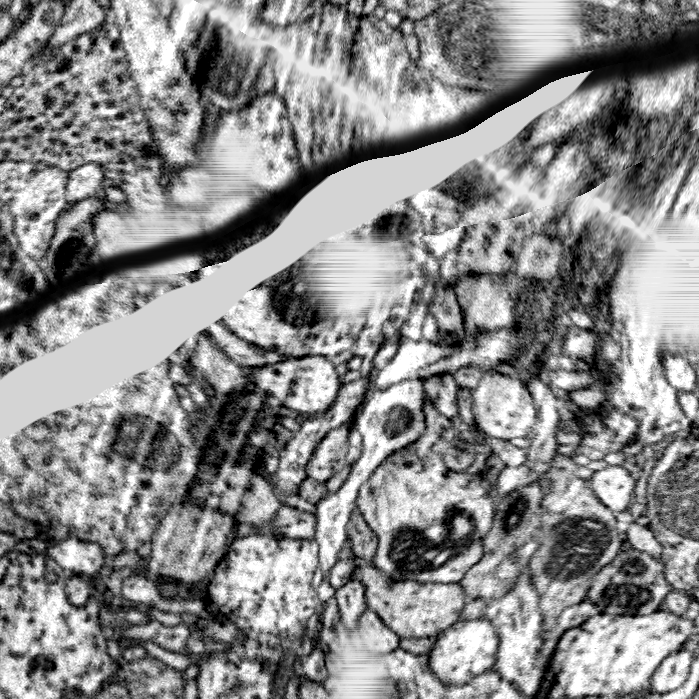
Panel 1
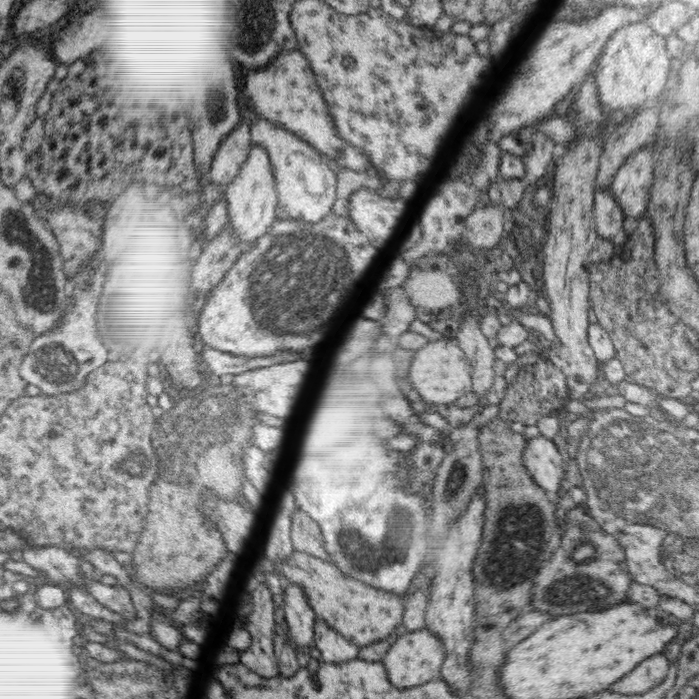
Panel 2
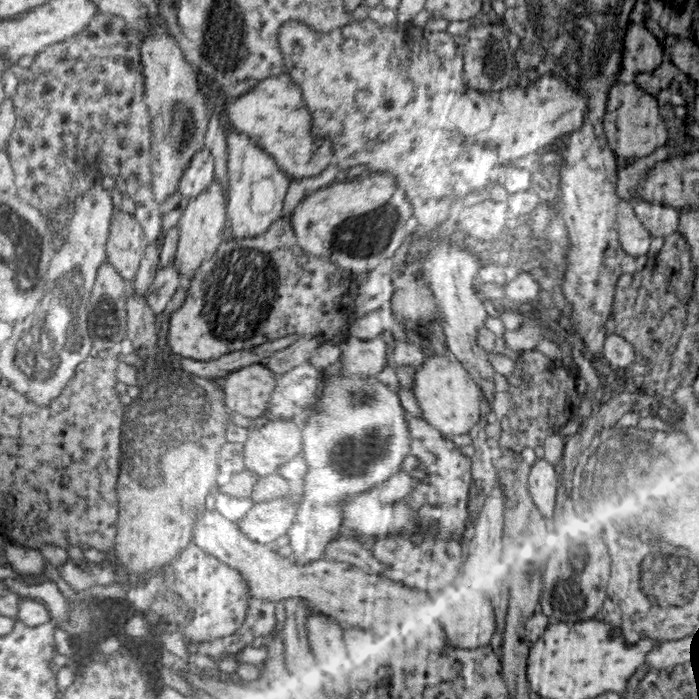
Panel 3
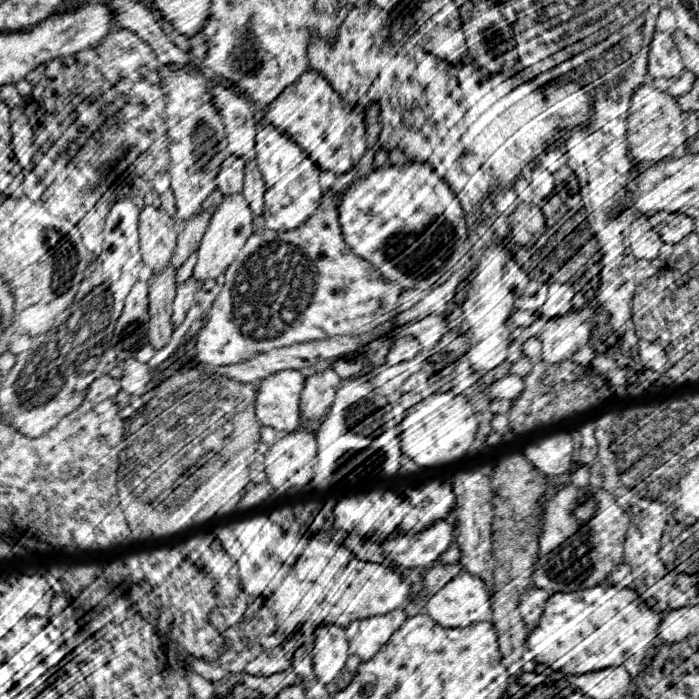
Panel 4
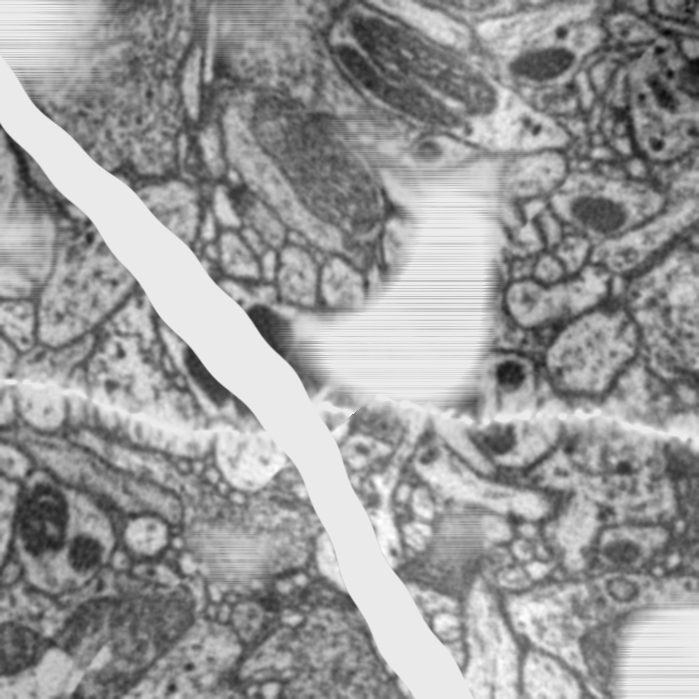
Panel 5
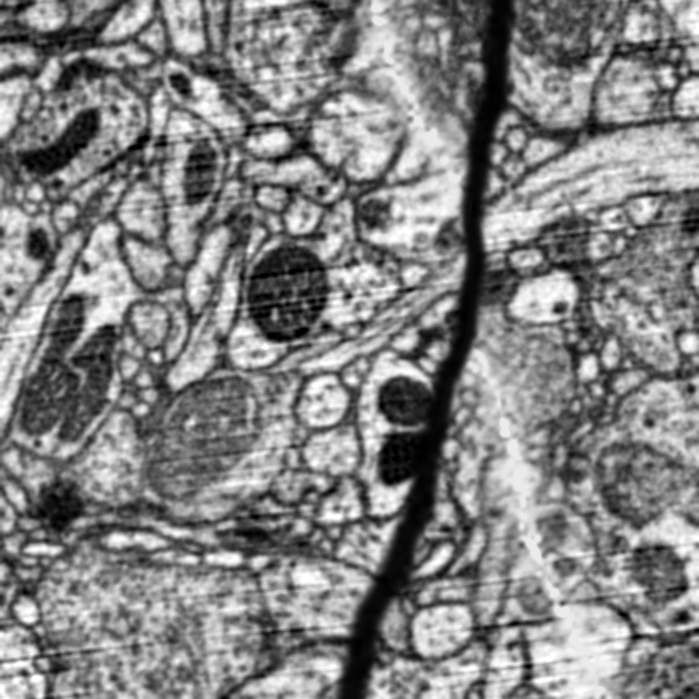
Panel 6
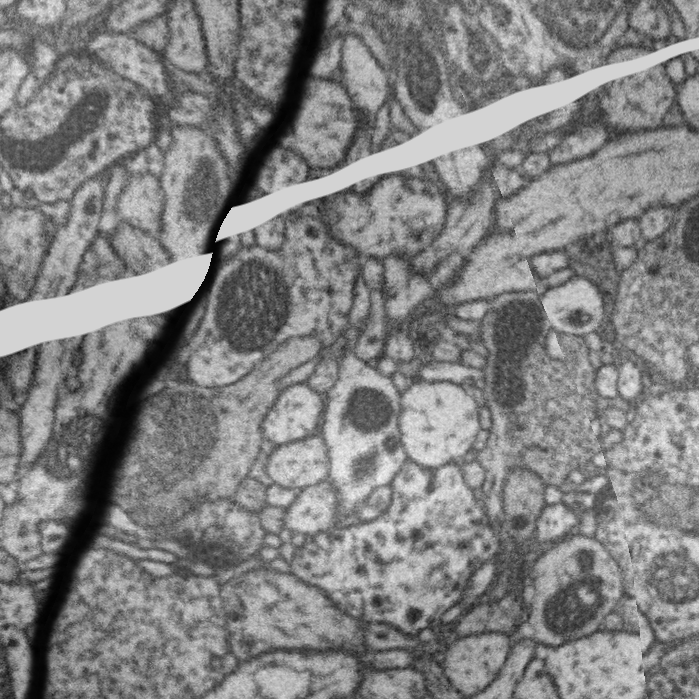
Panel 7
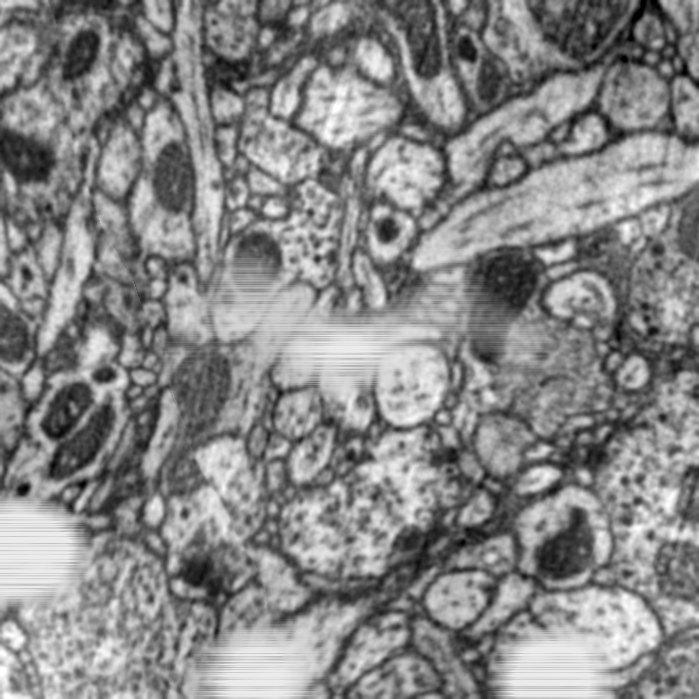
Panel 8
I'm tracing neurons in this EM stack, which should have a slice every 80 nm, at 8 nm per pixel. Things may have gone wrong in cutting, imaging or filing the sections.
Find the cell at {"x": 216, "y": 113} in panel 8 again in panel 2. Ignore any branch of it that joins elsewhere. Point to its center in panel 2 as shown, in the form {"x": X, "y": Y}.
{"x": 304, "y": 182}

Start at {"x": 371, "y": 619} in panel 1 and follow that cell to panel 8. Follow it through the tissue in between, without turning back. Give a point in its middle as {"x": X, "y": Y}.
{"x": 383, "y": 638}

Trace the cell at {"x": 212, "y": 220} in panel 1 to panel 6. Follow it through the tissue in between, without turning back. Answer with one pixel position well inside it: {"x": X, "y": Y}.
{"x": 200, "y": 281}

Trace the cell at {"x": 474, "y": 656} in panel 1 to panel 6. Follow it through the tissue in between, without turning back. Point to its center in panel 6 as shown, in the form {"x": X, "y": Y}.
{"x": 439, "y": 631}

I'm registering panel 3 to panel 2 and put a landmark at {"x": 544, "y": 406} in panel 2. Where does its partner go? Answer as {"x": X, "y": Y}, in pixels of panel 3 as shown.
{"x": 549, "y": 420}

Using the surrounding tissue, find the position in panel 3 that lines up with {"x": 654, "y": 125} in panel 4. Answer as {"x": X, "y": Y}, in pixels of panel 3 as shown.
{"x": 634, "y": 122}

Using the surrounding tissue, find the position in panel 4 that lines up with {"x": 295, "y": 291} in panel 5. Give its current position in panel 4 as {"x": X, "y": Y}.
{"x": 308, "y": 458}

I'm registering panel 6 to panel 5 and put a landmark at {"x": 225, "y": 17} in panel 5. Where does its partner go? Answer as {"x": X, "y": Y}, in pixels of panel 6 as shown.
{"x": 76, "y": 539}

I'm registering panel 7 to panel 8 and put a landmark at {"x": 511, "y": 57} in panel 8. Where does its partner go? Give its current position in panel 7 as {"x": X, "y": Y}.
{"x": 504, "y": 39}

